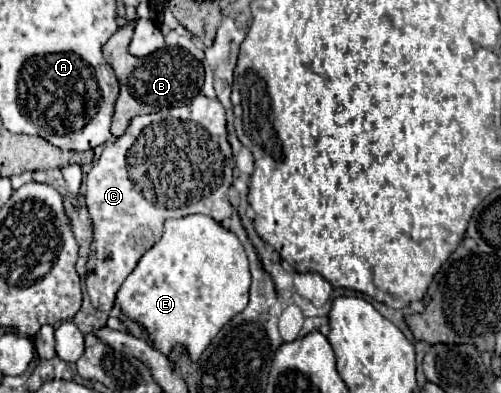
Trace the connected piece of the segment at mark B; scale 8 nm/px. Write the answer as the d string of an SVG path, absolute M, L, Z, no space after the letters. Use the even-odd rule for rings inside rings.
M129 22L127 26L123 26L103 46L103 56L113 66L115 76L119 80L119 88L121 88L115 104L113 122L111 122L111 134L115 138L119 138L125 132L133 116L189 104L201 92L201 86L203 86L203 64L201 64L201 58L197 58L199 48L193 44L193 40L177 40L175 46L167 48L167 58L155 58L155 56L135 58L135 56L129 56L127 52L127 46L133 34L133 24L135 22Z

